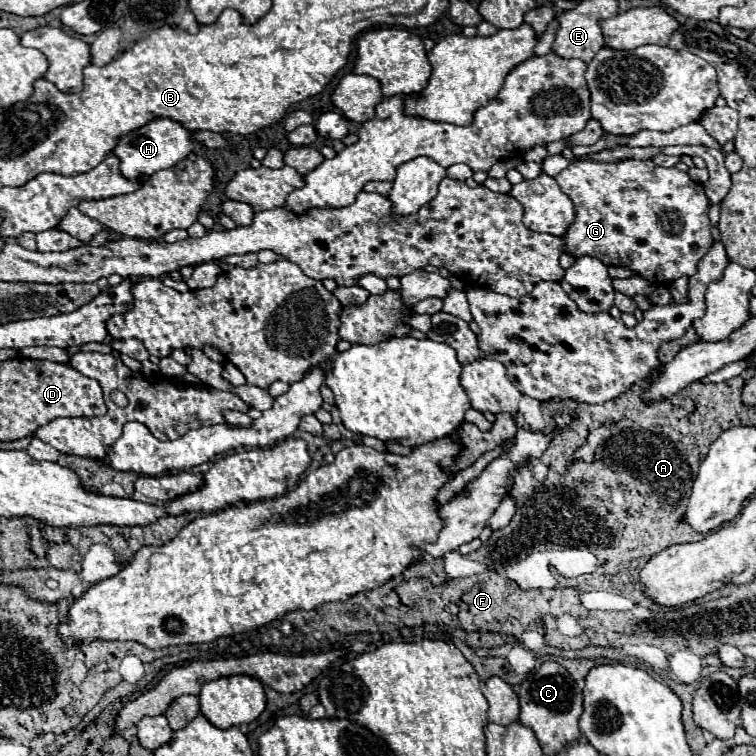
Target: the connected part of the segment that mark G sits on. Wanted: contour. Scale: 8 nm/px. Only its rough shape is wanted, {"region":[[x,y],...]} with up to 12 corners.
{"region":[[652,160],[572,162],[564,252],[654,286],[714,242],[704,186]]}

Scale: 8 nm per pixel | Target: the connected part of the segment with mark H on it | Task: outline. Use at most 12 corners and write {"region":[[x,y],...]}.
{"region":[[158,118],[118,138],[128,180],[148,180],[194,150],[182,124]]}

